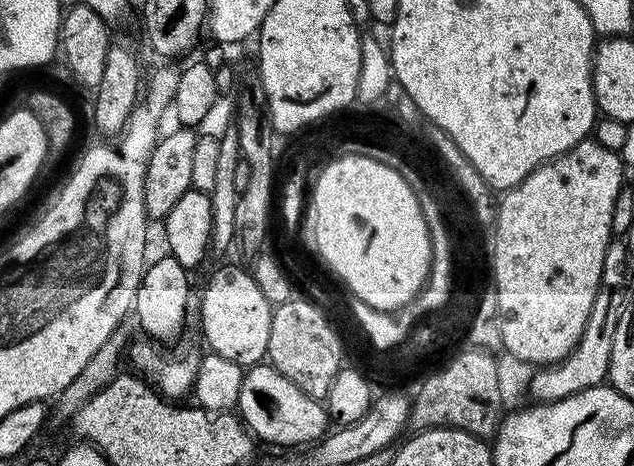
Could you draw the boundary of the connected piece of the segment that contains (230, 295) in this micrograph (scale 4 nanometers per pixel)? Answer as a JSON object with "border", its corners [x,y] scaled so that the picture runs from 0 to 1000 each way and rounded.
{"border":[[[349,573],[330,601],[323,607],[323,627],[317,633],[317,719],[323,725],[323,736],[331,755],[345,766],[358,766],[358,775],[371,775],[371,783],[377,783],[382,792],[404,788],[423,764],[421,732],[427,723],[427,680],[431,678],[432,652],[421,646],[421,637],[415,637],[415,620],[409,620],[409,612],[401,603],[397,588],[391,579],[386,582],[380,573]]]}

